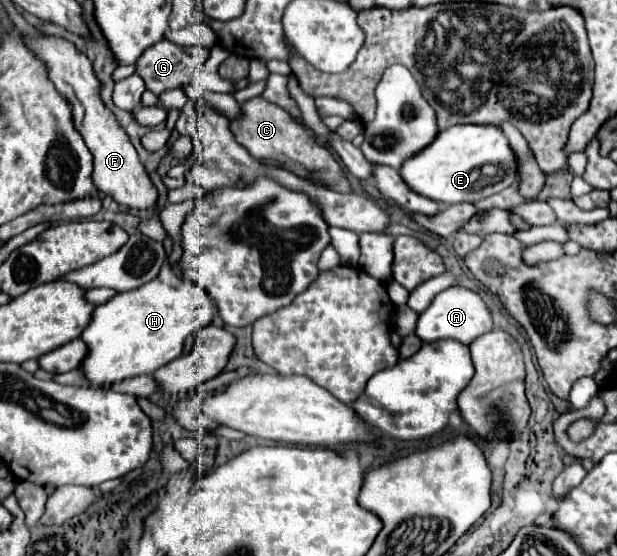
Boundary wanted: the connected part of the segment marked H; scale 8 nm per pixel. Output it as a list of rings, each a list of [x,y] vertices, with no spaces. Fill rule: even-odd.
[[[166,261],[160,276],[136,290],[116,294],[92,312],[88,328],[80,334],[80,340],[90,348],[80,370],[90,388],[108,388],[126,378],[152,374],[178,358],[182,354],[184,340],[192,332],[208,326],[212,316],[214,304],[204,288],[194,282],[180,280]]]

